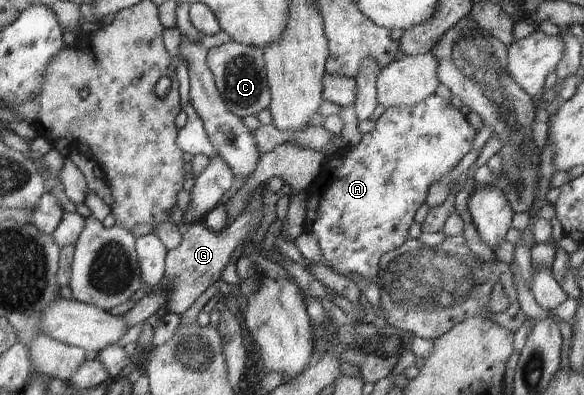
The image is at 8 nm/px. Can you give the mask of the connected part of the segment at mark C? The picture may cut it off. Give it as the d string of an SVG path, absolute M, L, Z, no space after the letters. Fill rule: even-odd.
M228 42L209 46L207 64L213 73L216 87L227 108L238 117L256 115L271 105L271 93L267 82L263 49L261 47Z

